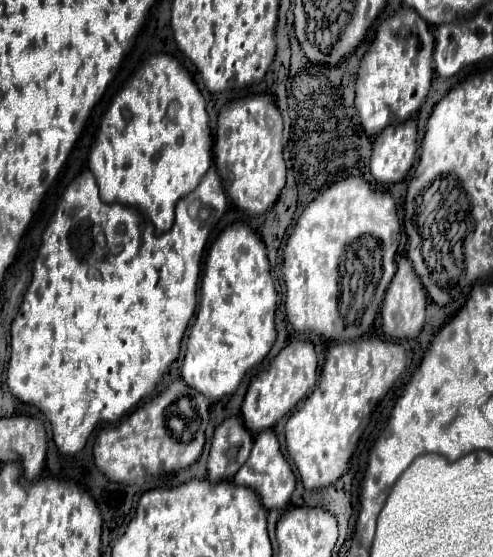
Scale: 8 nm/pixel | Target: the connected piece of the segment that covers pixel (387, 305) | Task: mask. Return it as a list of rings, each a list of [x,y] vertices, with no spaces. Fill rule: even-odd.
[[[398,256],[396,260],[396,274],[384,294],[382,302],[382,330],[392,338],[414,338],[420,334],[426,318],[426,290],[420,278],[414,274],[410,260],[406,256]]]

